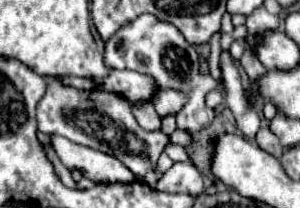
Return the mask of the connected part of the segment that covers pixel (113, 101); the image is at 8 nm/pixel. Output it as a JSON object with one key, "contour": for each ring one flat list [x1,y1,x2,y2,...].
{"contour":[[57,77,47,81,47,93,37,103,37,127,47,135,63,135,73,143,87,145,117,157,147,185,153,185,159,179,155,161,169,141,161,131,141,129,135,115,131,113,131,107,125,99,121,99,121,95,113,95,109,91,85,93,71,85,65,85]]}

